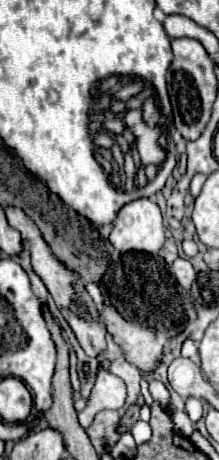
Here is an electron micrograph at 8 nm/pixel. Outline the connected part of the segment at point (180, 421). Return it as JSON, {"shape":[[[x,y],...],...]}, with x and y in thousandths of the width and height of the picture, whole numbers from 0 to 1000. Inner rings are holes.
{"shape":[[[799,896],[799,904],[790,904],[781,913],[790,913],[790,930],[799,930],[799,939],[808,939],[817,948],[868,952],[886,937],[886,926],[845,896]]]}

